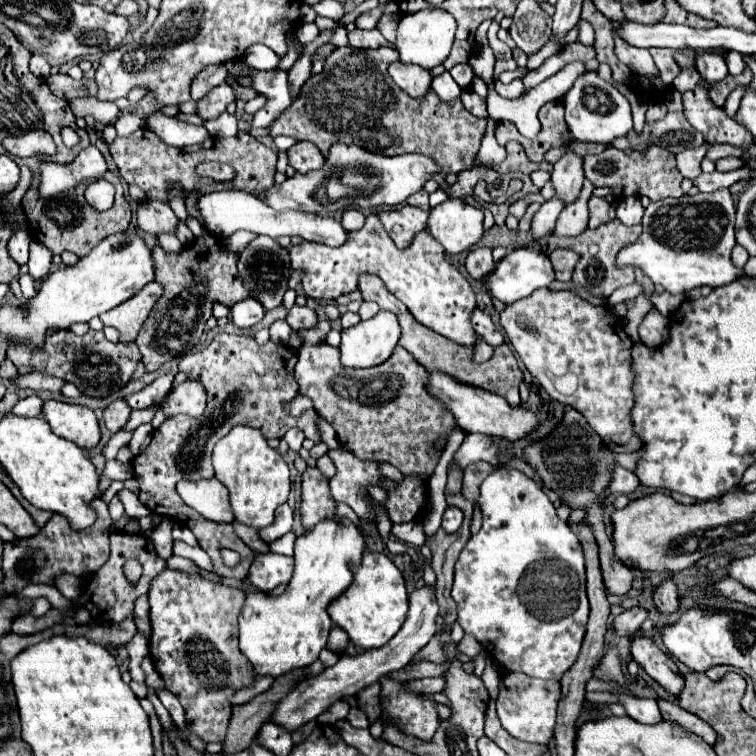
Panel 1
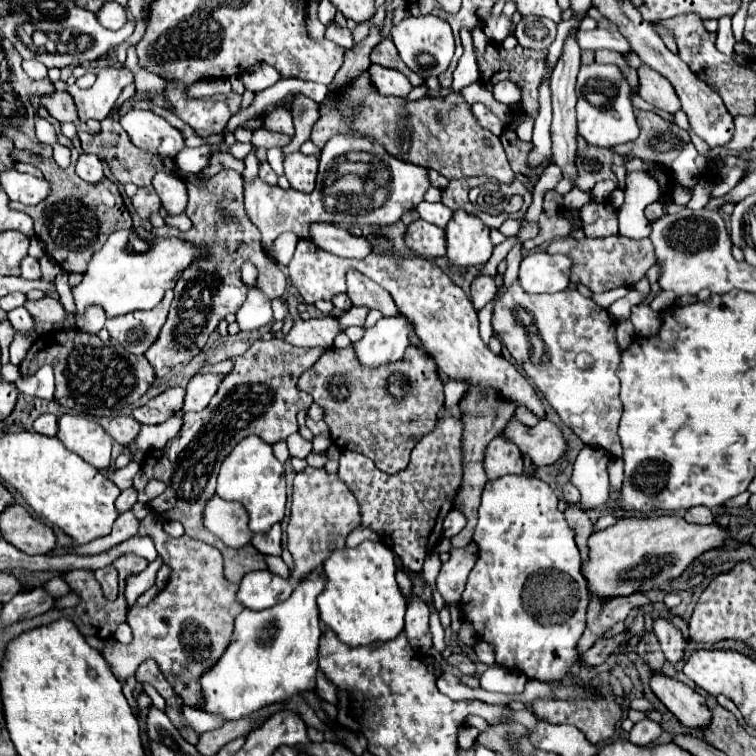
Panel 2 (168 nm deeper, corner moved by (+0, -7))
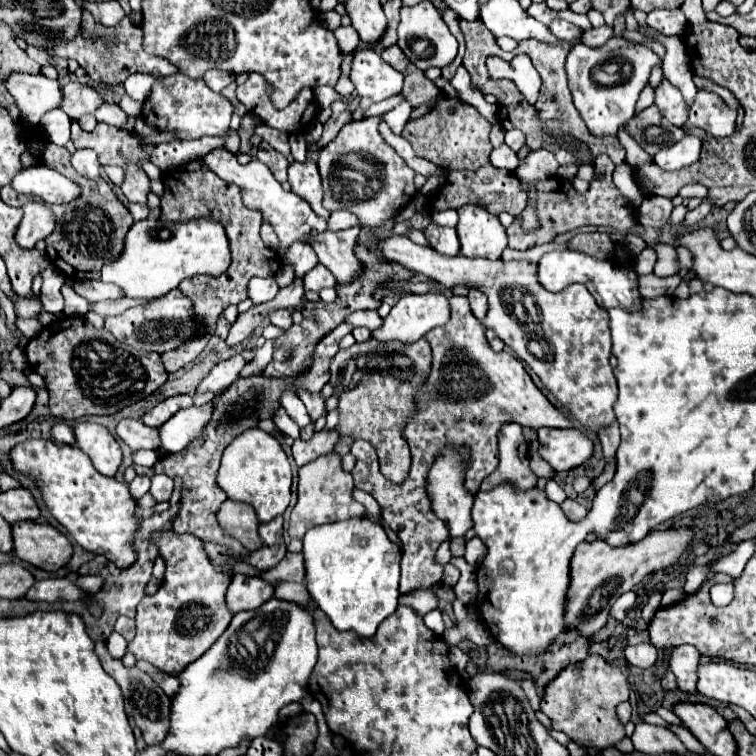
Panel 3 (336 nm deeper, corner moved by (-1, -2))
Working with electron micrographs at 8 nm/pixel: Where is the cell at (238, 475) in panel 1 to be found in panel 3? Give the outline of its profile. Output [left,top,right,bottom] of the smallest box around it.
[217,428,293,522]

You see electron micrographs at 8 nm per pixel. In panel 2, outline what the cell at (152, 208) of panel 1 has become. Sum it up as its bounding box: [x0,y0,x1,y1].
[132,187,162,219]

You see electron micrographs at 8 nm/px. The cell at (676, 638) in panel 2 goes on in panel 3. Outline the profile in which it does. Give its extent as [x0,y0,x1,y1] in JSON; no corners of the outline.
[671,646,701,694]

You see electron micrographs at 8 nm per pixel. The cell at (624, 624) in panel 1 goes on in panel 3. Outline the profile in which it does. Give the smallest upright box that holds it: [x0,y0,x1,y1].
[541,656,629,750]

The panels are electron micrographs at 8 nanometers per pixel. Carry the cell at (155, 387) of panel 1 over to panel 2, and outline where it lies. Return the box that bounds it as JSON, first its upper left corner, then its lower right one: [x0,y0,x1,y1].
[132,385,184,425]

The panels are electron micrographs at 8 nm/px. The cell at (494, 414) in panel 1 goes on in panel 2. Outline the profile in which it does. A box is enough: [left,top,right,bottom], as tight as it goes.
[502,417,566,465]

